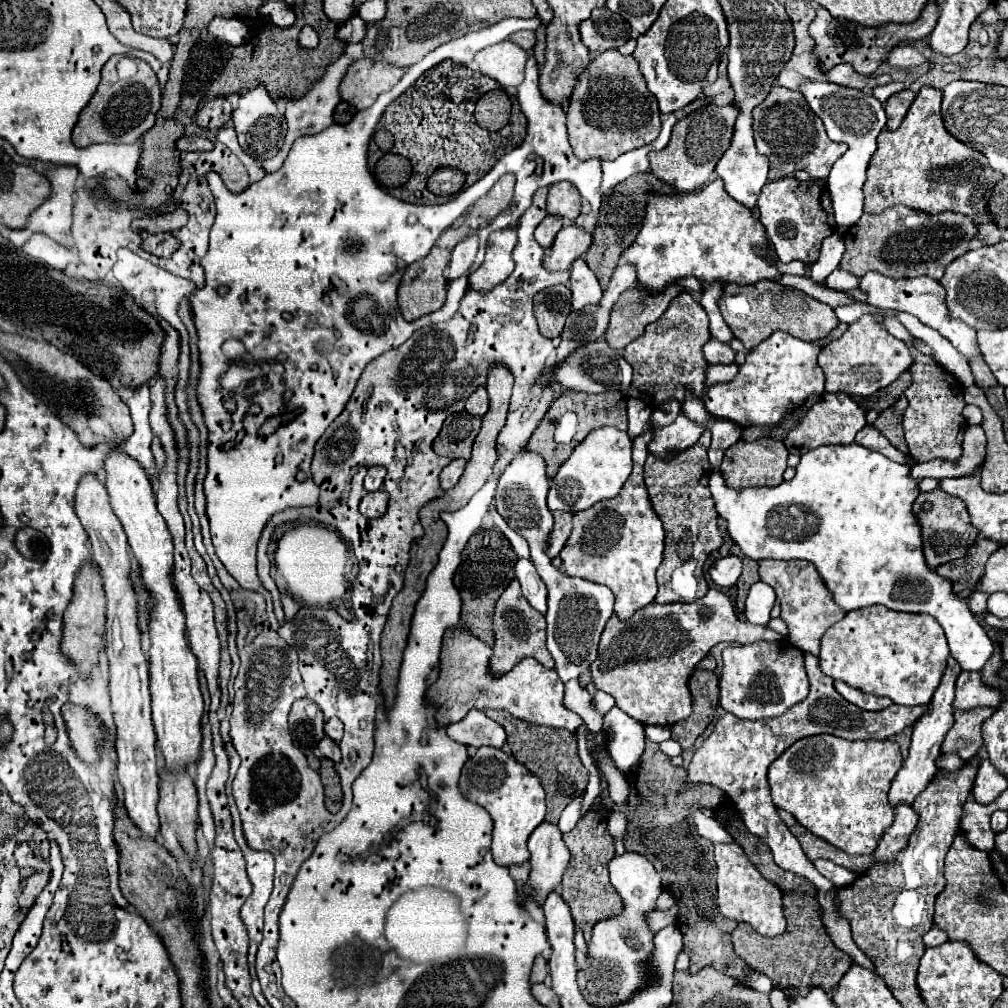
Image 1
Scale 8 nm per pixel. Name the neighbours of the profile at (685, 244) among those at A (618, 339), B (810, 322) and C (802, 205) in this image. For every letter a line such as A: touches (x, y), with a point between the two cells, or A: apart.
A: touches (653, 295)
B: touches (767, 279)
C: touches (764, 227)

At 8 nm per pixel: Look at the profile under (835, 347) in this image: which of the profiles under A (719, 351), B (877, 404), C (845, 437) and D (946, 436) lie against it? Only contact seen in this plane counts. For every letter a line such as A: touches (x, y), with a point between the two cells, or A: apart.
A: apart
B: touches (882, 388)
C: touches (838, 392)
D: touches (911, 356)

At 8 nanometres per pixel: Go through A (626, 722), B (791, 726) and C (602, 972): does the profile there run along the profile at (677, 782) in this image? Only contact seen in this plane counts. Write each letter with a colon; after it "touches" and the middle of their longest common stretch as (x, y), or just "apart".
A: touches (639, 759)
B: touches (704, 783)
C: touches (650, 863)

